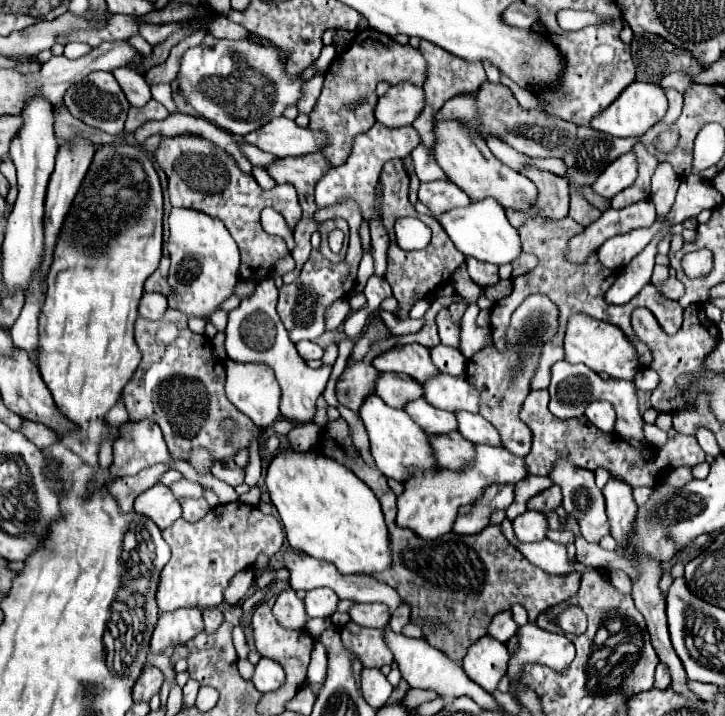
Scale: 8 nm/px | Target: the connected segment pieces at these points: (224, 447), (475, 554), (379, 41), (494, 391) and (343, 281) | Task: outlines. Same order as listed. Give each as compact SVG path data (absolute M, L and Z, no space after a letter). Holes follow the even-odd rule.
M168 309L164 313L164 319L158 321L146 321L138 319L136 321L136 343L142 351L142 361L140 367L134 375L134 379L126 385L124 389L124 405L130 415L130 421L140 421L140 419L152 419L160 425L164 433L164 441L168 445L168 451L174 459L184 459L188 461L192 449L204 447L210 451L214 459L226 459L234 457L240 449L248 449L252 441L252 433L260 435L260 427L254 427L252 421L246 415L240 415L232 403L228 403L224 395L224 365L216 365L216 359L212 359L212 345L210 339L204 335L192 333L188 329L188 317L176 309ZM230 417L238 423L238 429L228 437L224 431L220 431L222 421Z
M340 417L322 429L320 451L338 459L354 471L378 497L384 519L388 525L392 565L388 571L372 573L374 579L390 585L412 607L412 619L418 623L432 623L432 631L426 633L426 641L446 653L452 661L462 661L472 641L488 633L492 617L510 609L514 603L526 607L530 621L572 595L578 593L580 573L574 575L550 575L544 569L532 565L502 533L500 525L488 525L480 535L456 535L448 533L436 541L424 541L416 533L396 525L396 495L386 483L380 469L368 465L352 443L348 423Z
M362 29L348 49L340 53L328 67L326 77L324 77L324 87L322 93L312 109L310 125L312 129L328 131L328 137L332 143L322 151L332 165L344 165L350 151L352 151L352 141L356 135L368 131L374 123L374 107L378 103L376 95L376 85L380 81L388 81L390 85L396 85L400 81L412 81L418 87L424 85L426 79L426 61L422 53L410 45L400 45L392 37L382 35L372 29Z
M542 293L528 295L520 303L520 307L512 313L512 321L510 321L510 325L506 329L506 347L502 351L498 351L494 343L488 343L478 353L474 353L468 359L468 365L466 365L468 383L472 383L472 379L474 379L474 387L480 391L480 415L484 419L488 419L498 429L498 433L502 437L502 443L504 443L504 449L512 451L518 457L526 457L530 447L532 447L532 431L530 431L530 427L526 423L520 421L518 413L520 413L520 407L522 407L526 395L530 393L530 381L532 381L532 377L536 373L542 345L546 345L556 335L556 331L558 331L558 307Z
M344 199L332 207L324 207L320 211L316 211L316 221L324 223L328 219L336 219L342 217L348 221L350 225L350 243L348 243L348 251L344 261L340 263L330 263L328 259L324 259L324 255L314 249L308 263L304 265L300 277L292 283L292 285L282 285L280 287L280 299L278 299L278 315L292 339L292 343L298 343L302 339L308 341L316 341L322 333L324 333L324 313L326 307L336 301L346 297L350 291L354 291L356 287L356 273L358 273L358 265L362 259L362 247L360 247L360 237L358 237L358 225L362 223L362 213L360 207L356 205L356 201L352 199Z

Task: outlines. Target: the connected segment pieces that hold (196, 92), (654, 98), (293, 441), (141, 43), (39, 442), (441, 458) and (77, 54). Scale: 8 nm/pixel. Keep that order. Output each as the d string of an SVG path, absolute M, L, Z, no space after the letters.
M218 39L214 47L198 45L188 49L182 57L178 81L182 95L198 111L198 115L226 129L232 135L248 135L258 127L262 127L264 123L272 121L274 117L280 117L290 103L298 103L304 85L300 77L288 77L284 67L284 57L278 53L276 47L260 45L252 39L240 39L240 41Z
M634 81L620 93L620 97L610 107L606 107L600 115L596 115L590 125L614 137L638 137L644 135L650 127L654 127L666 115L666 111L668 111L668 99L660 85Z
M310 421L310 423L304 423L304 425L296 425L290 431L288 443L296 451L308 451L318 443L318 437L320 437L320 427L314 421Z
M134 35L128 41L143 56L149 56L153 51L153 47L140 35Z
M24 419L24 425L20 427L20 433L22 435L26 435L28 437L28 441L32 441L36 447L46 447L46 445L50 445L52 441L54 441L54 437L52 437L52 431L46 427L46 425L42 425L42 423L36 423L36 421L26 421Z
M458 431L448 435L436 435L430 437L432 447L436 451L438 465L452 471L462 471L468 467L476 457L476 445L468 439L464 439Z
M70 43L70 45L65 46L63 55L70 60L75 60L88 55L90 51L92 51L92 47L86 43Z

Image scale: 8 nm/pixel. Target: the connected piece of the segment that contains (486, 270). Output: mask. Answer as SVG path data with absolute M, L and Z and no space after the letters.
M466 259L466 265L468 265L468 273L470 273L472 281L480 287L490 287L500 281L498 267L492 263L480 263L476 259Z

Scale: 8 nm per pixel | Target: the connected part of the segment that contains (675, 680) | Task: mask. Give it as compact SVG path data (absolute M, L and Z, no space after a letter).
M636 559L636 565L638 565L638 569L640 569L640 579L634 583L632 599L634 599L636 607L638 607L638 611L644 615L646 623L648 623L648 633L652 635L652 645L654 645L660 661L666 663L668 669L670 669L670 673L672 673L672 689L674 689L676 693L688 695L688 699L698 699L692 691L688 691L684 667L682 667L682 663L680 663L680 659L678 659L678 655L676 655L676 651L674 651L674 647L672 647L672 643L670 643L668 623L666 623L666 603L664 603L664 597L662 597L660 587L658 587L658 581L660 581L660 577L662 577L662 567L660 567L658 563L652 563L650 559Z

